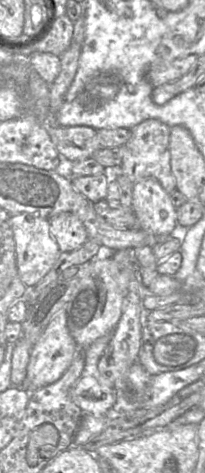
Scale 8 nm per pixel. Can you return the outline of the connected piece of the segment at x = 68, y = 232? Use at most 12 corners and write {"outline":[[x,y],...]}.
{"outline":[[72,213],[49,221],[61,252],[74,251],[89,239]]}

